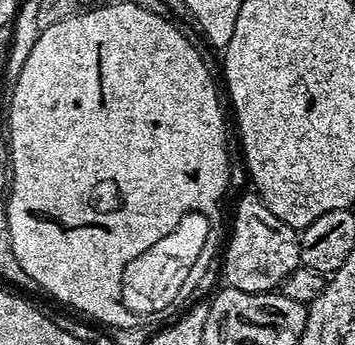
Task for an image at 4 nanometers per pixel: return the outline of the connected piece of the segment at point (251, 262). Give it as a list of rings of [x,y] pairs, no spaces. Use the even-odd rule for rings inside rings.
[[[250,192],[251,194],[247,194],[243,199],[240,200],[239,203],[235,206],[235,219],[230,219],[229,222],[229,234],[231,230],[231,239],[226,239],[225,249],[221,254],[221,262],[223,258],[223,274],[227,279],[225,279],[226,285],[232,286],[233,288],[237,288],[241,292],[253,292],[254,294],[270,294],[272,292],[278,291],[280,287],[283,285],[283,281],[293,273],[300,266],[299,261],[299,234],[294,230],[292,226],[289,224],[285,224],[281,220],[277,220],[277,216],[273,216],[273,212],[269,212],[269,208],[264,204],[263,199],[259,197],[258,193]]]

